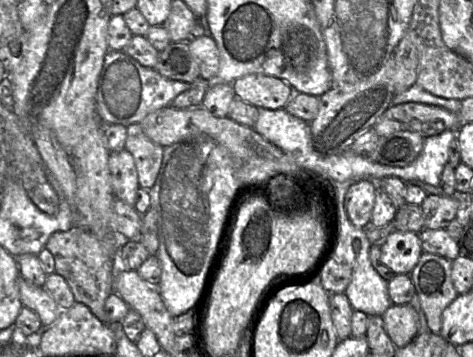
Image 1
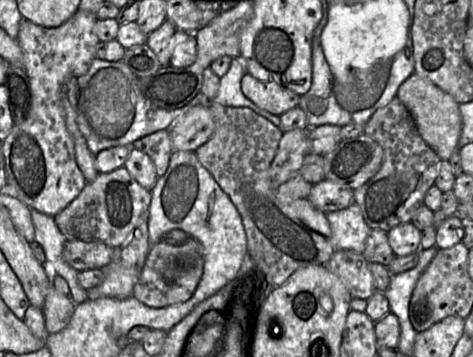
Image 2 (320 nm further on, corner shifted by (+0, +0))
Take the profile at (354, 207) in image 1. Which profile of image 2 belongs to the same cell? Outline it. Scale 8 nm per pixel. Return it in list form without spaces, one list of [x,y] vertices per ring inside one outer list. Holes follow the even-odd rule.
[[[324,179],[312,186],[307,199],[324,213],[334,212],[354,203],[354,191],[347,186]]]

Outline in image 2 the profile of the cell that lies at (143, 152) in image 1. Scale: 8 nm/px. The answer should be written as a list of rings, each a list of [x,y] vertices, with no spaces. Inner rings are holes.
[[[163,129],[144,136],[134,141],[132,147],[150,157],[155,166],[158,178],[165,174],[170,156],[174,151],[169,130]]]

